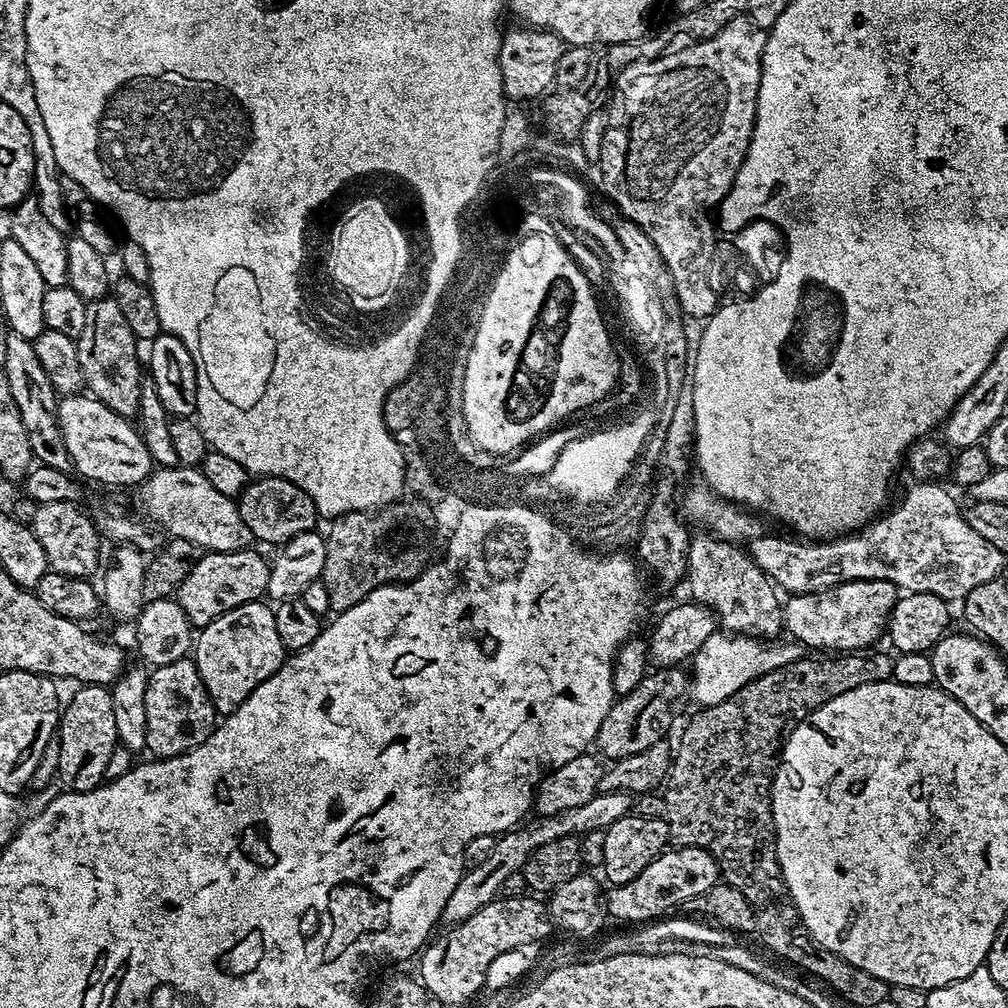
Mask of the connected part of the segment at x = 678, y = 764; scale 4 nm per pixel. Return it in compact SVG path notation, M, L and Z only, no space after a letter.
M871 646L859 651L841 651L839 654L809 655L762 674L717 705L696 710L692 721L685 726L680 736L680 745L675 745L672 767L668 769L666 787L662 792L666 802L664 819L668 821L671 843L681 848L701 848L711 854L720 867L723 883L742 890L746 902L750 902L758 935L766 938L772 948L779 949L785 956L808 965L808 968L816 968L816 972L822 976L828 976L827 987L831 991L852 997L860 1004L874 1006L888 999L890 985L882 978L874 978L874 974L866 974L862 970L852 972L852 964L841 956L832 960L832 952L828 956L824 956L824 949L816 952L816 941L809 936L800 920L776 857L776 827L772 817L771 795L772 780L776 776L780 753L784 751L784 742L803 720L808 719L809 714L830 702L830 698L846 694L846 690L892 679L893 657L878 649Z

